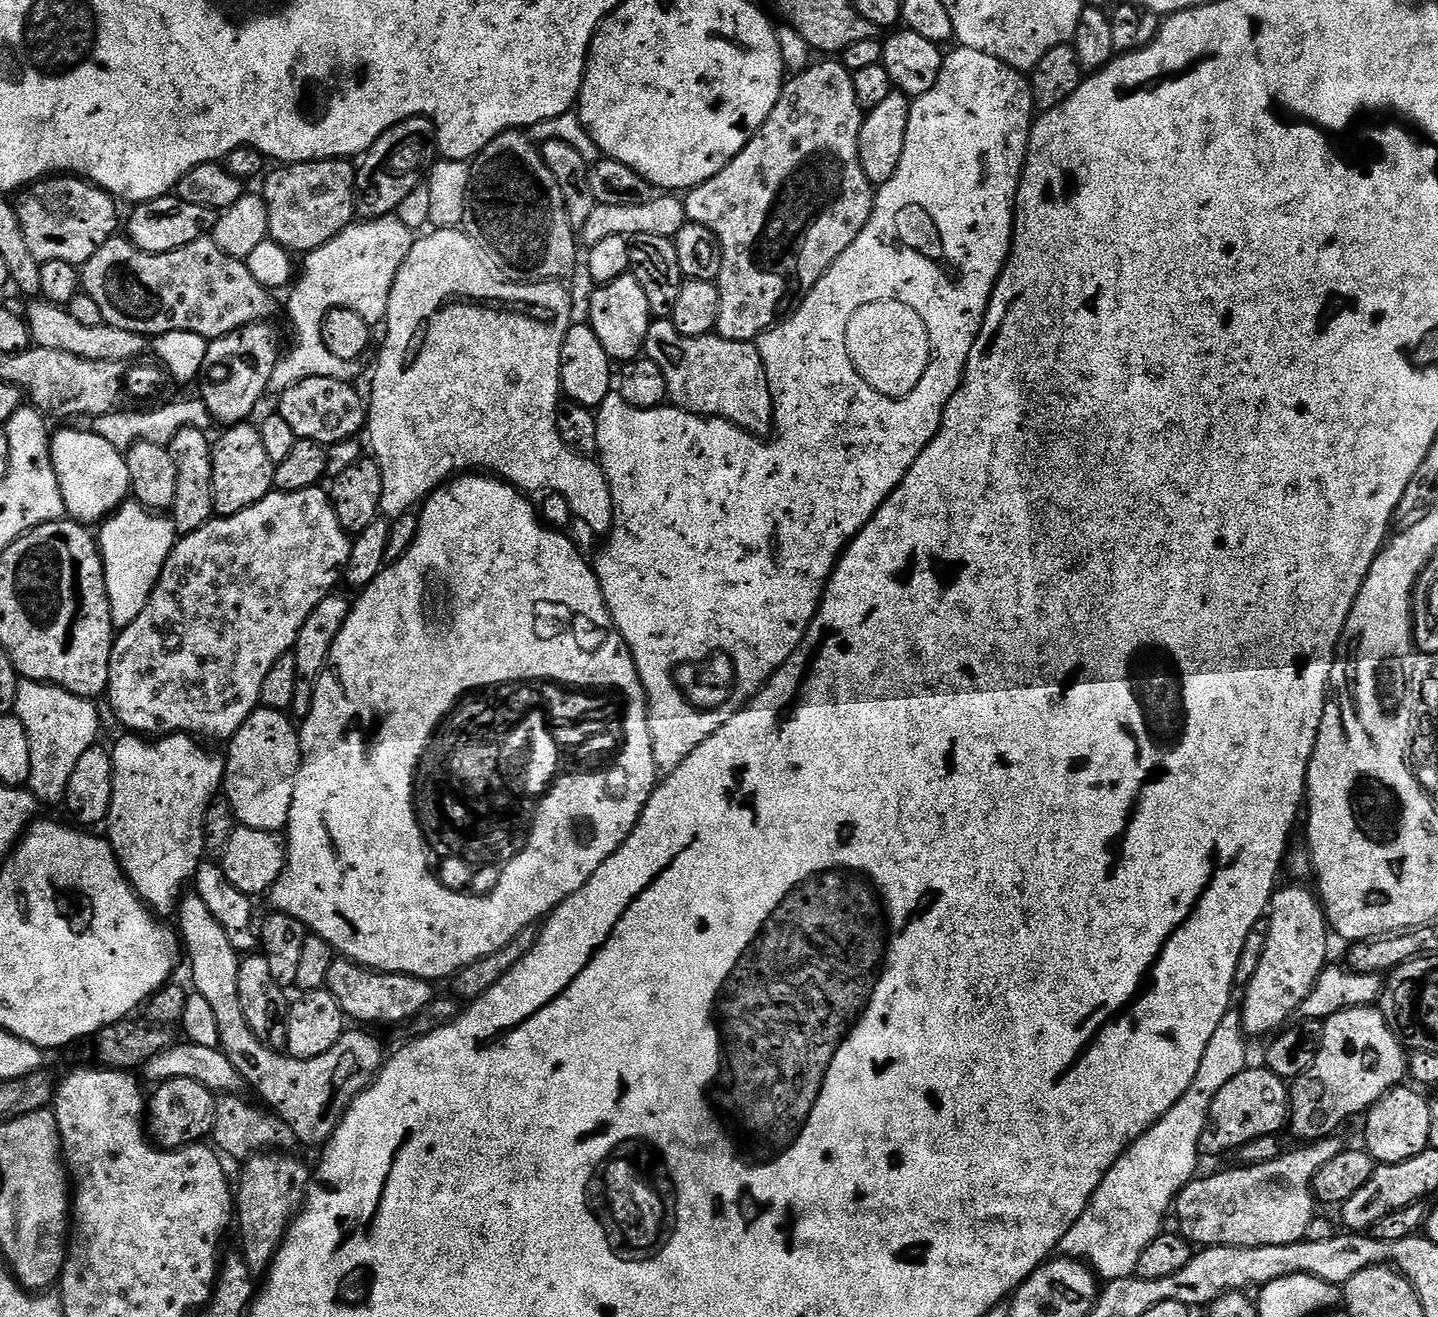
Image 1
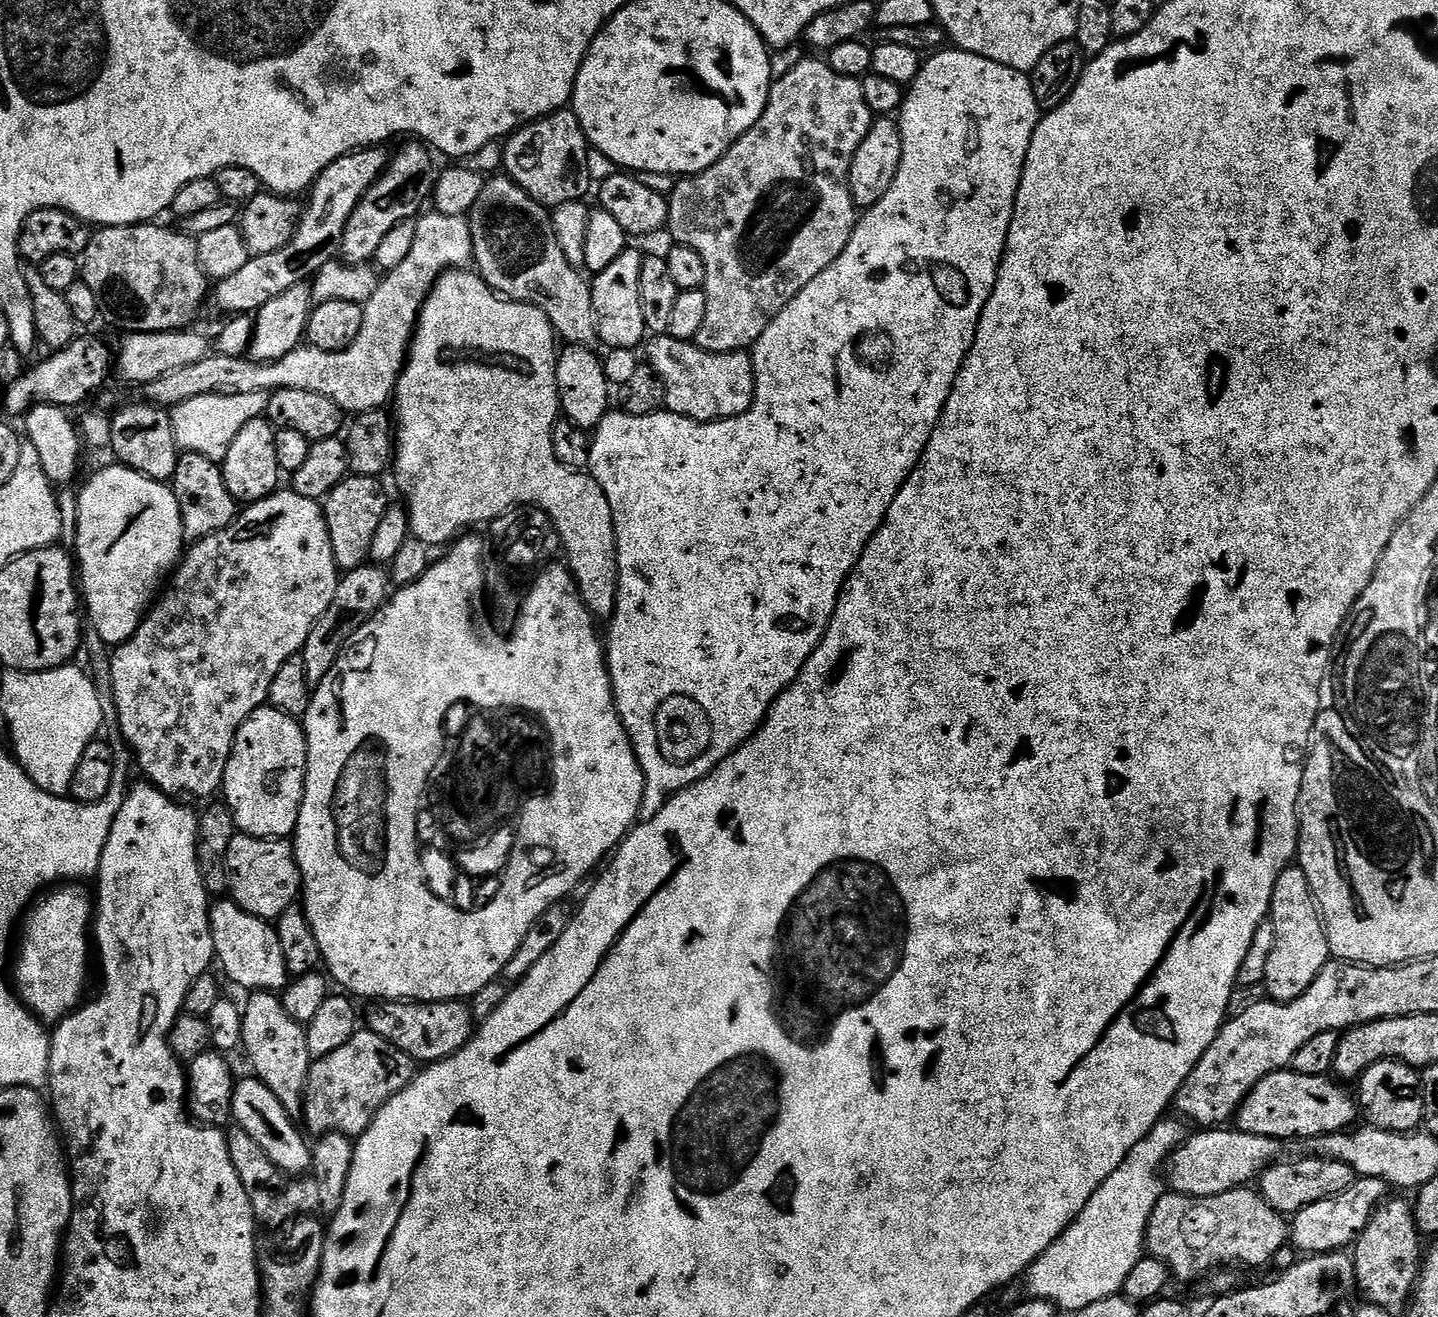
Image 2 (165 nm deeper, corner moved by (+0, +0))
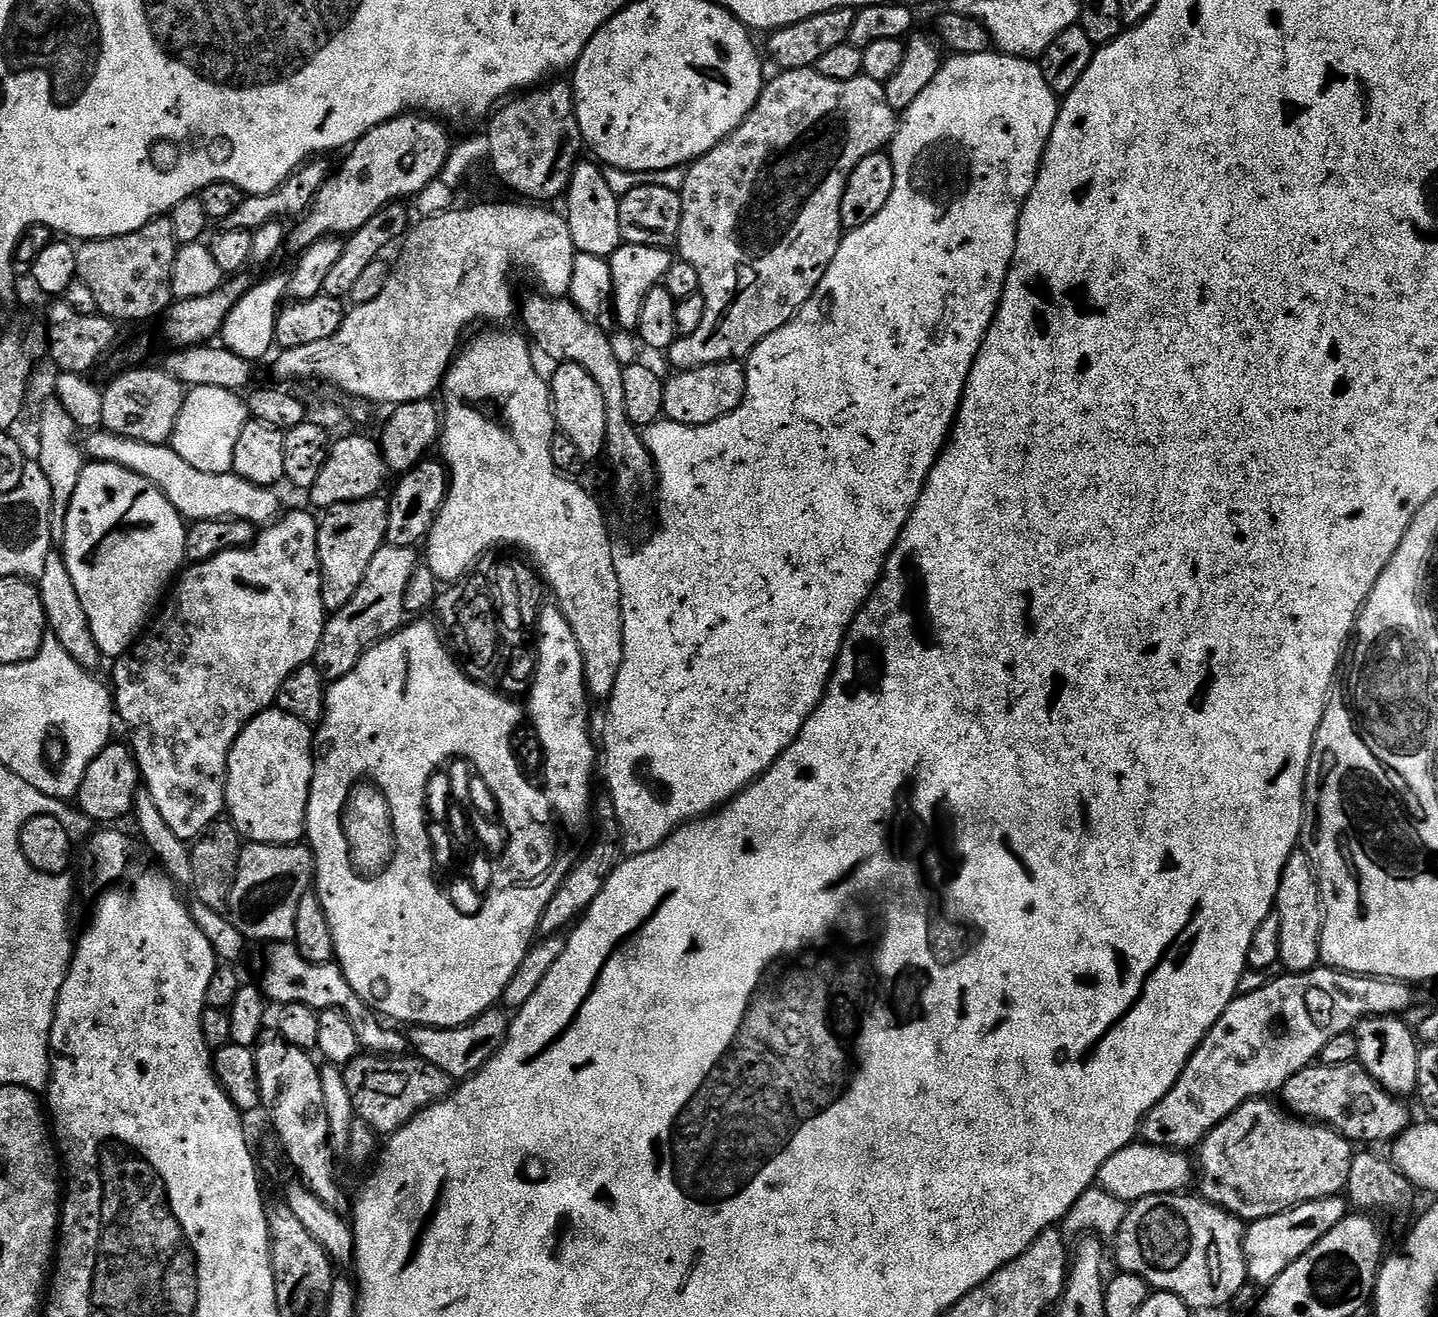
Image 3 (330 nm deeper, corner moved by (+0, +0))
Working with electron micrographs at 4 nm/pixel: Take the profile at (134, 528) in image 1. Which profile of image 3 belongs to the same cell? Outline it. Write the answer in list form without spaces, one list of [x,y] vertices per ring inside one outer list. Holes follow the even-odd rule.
[[[85,463],[84,469],[81,472],[81,478],[78,479],[78,486],[75,487],[73,498],[70,500],[68,513],[66,514],[65,540],[62,545],[62,553],[66,569],[70,572],[71,581],[74,582],[76,591],[78,591],[78,597],[84,607],[90,624],[90,630],[92,630],[94,640],[103,657],[108,658],[110,656],[112,660],[117,659],[123,656],[135,644],[137,638],[145,629],[149,618],[153,615],[155,608],[159,605],[158,600],[160,598],[161,600],[163,599],[169,586],[177,579],[181,569],[185,567],[187,537],[188,528],[186,527],[184,517],[178,514],[178,510],[174,510],[174,506],[170,506],[166,494],[162,494],[162,490],[158,490],[158,486],[154,486],[146,478],[142,478],[138,474],[134,474],[117,464]]]

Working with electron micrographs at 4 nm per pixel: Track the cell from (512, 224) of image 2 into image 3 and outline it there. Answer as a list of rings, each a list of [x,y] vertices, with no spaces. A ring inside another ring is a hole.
[[[539,295],[530,297],[525,304],[523,301],[523,331],[552,362],[582,366],[582,370],[586,370],[586,374],[598,382],[598,390],[602,390],[602,398],[606,402],[606,460],[613,464],[612,496],[616,499],[616,516],[622,527],[640,528],[651,516],[653,519],[658,504],[658,477],[641,429],[632,424],[626,414],[626,394],[622,387],[625,367],[614,356],[609,333],[580,312],[571,299]]]

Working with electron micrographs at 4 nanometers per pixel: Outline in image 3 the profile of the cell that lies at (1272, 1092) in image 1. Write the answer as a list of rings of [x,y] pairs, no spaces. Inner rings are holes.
[[[1359,1062],[1343,1064],[1342,1066],[1326,1066],[1317,1063],[1315,1066],[1303,1068],[1290,1082],[1286,1082],[1282,1089],[1282,1104],[1293,1117],[1309,1122],[1323,1124],[1339,1132],[1347,1140],[1359,1142],[1364,1146],[1376,1146],[1379,1140],[1391,1142],[1397,1140],[1403,1132],[1413,1123],[1414,1117],[1408,1113],[1408,1108],[1403,1099],[1391,1096],[1385,1088],[1378,1086],[1374,1078],[1364,1069]]]

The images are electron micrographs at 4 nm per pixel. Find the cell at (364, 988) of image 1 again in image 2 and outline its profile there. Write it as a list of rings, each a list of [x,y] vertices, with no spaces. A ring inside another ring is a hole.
[[[382,1000],[369,1003],[367,1007],[367,1031],[378,1034],[378,1038],[386,1038],[386,1042],[398,1046],[398,1050],[424,1066],[437,1064],[462,1050],[474,1031],[471,1007],[462,1000]]]

